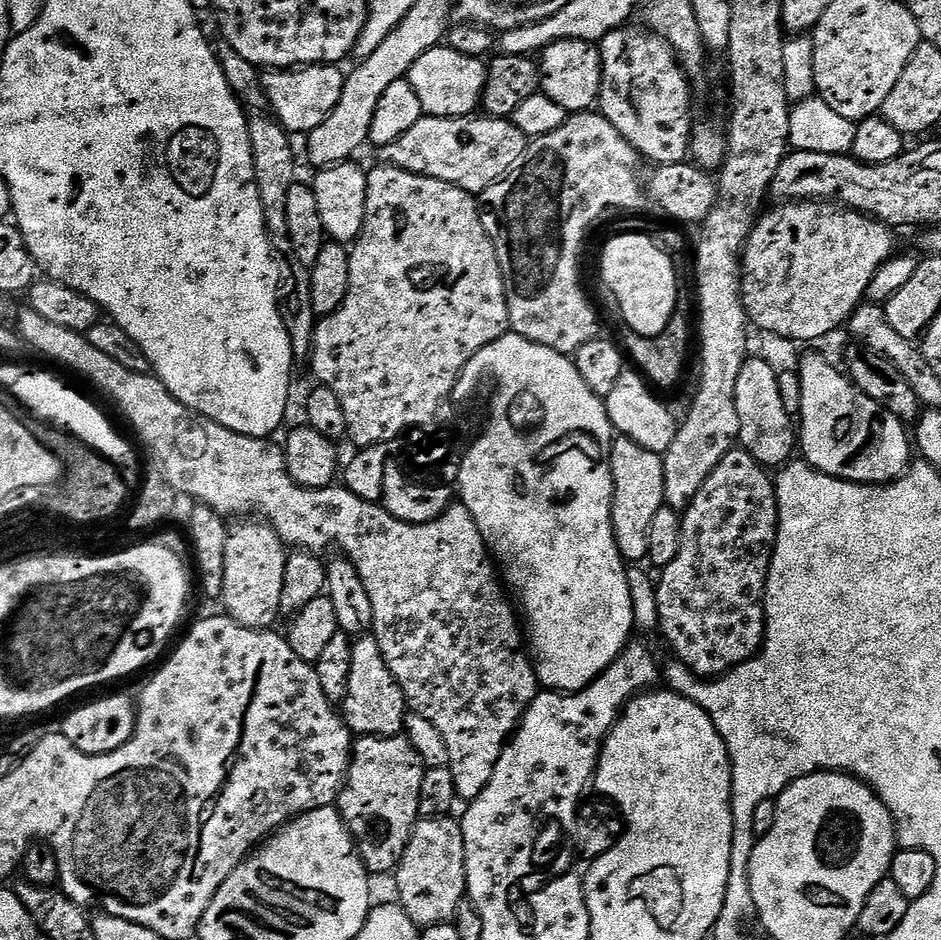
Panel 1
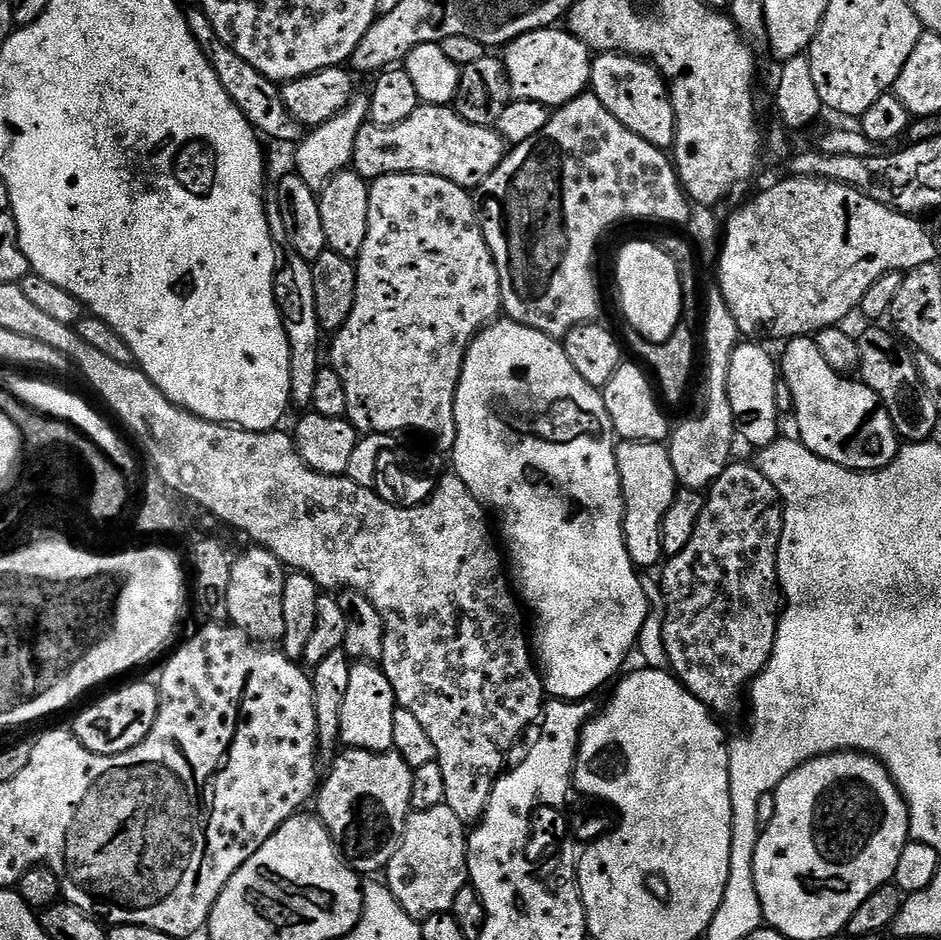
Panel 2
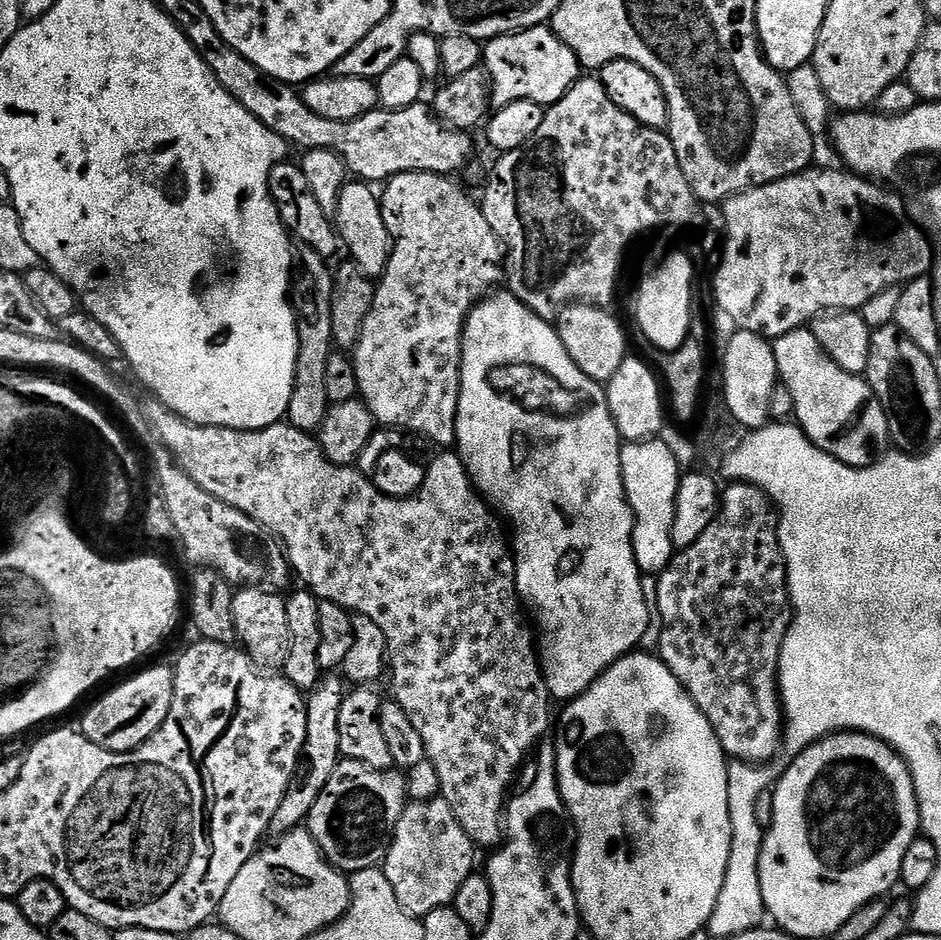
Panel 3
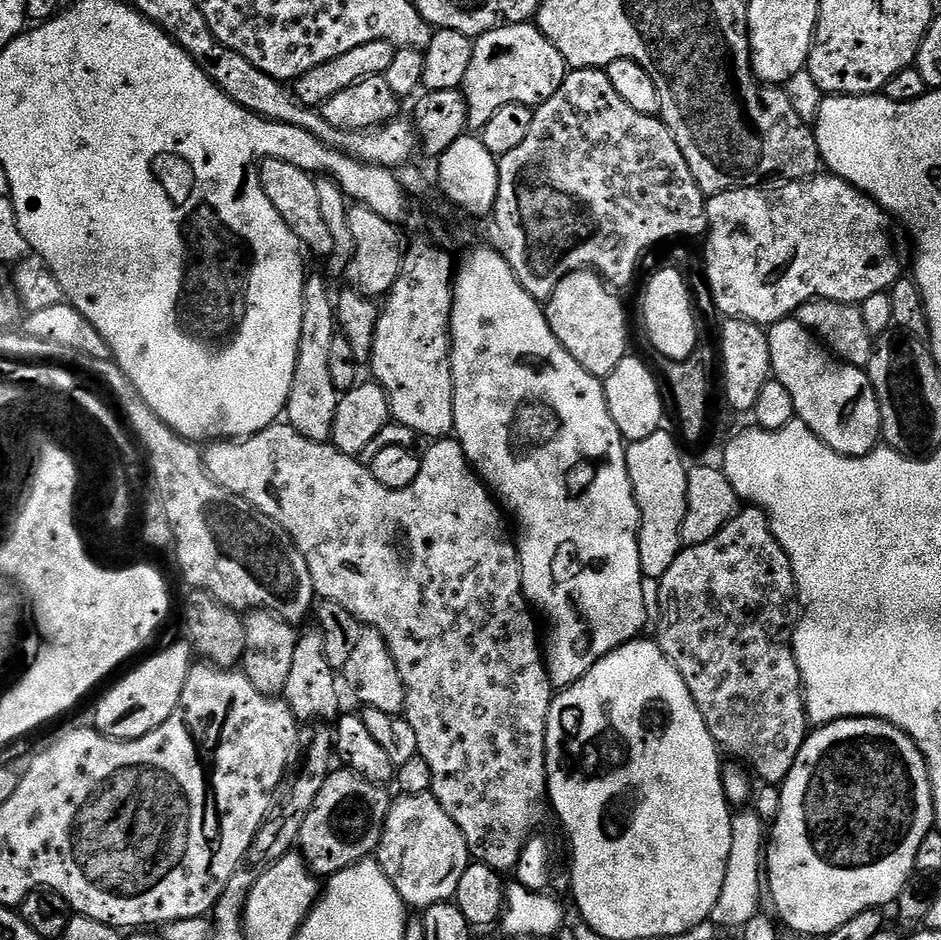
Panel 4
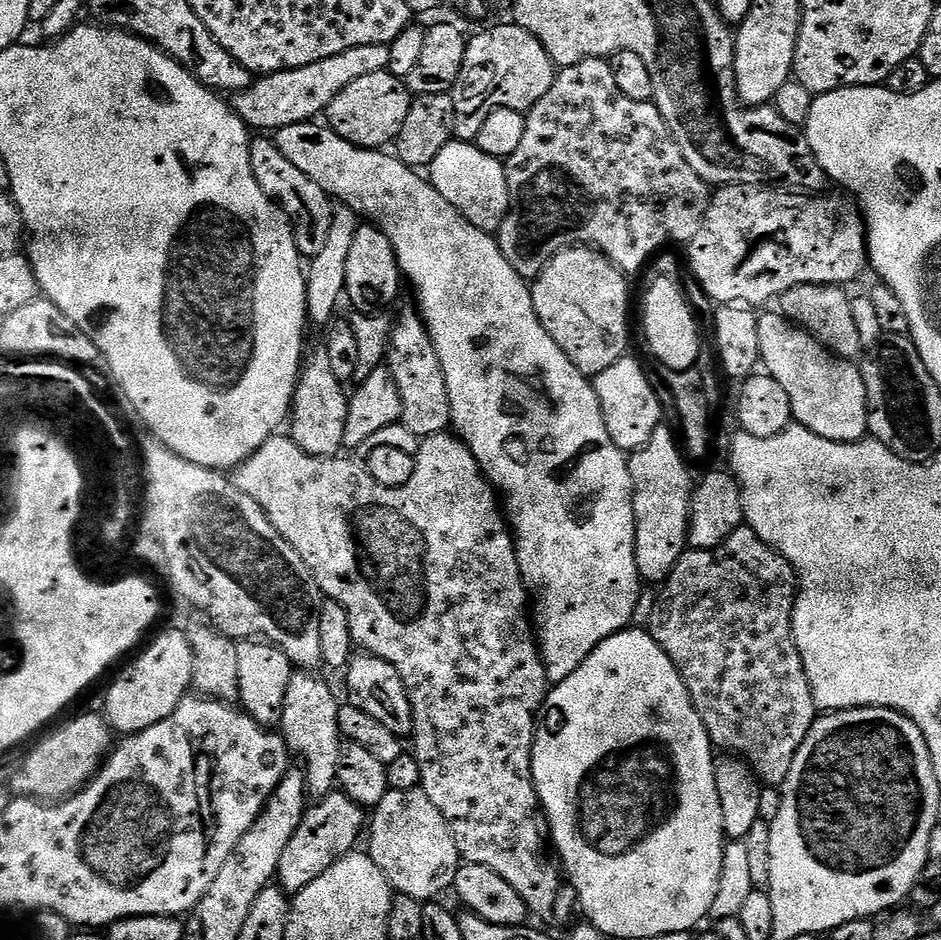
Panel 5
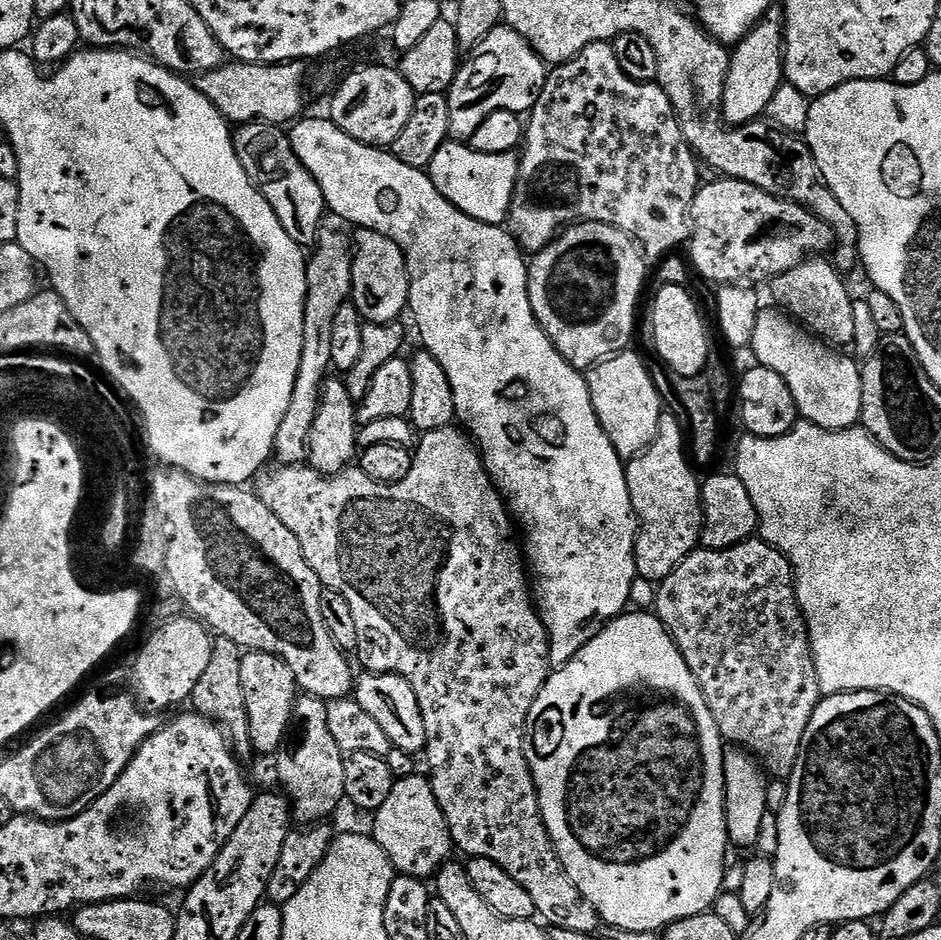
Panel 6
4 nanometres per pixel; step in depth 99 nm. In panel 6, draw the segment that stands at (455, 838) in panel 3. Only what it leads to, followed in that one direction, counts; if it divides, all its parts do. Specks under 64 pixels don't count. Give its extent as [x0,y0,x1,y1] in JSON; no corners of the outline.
[370,775,454,881]

